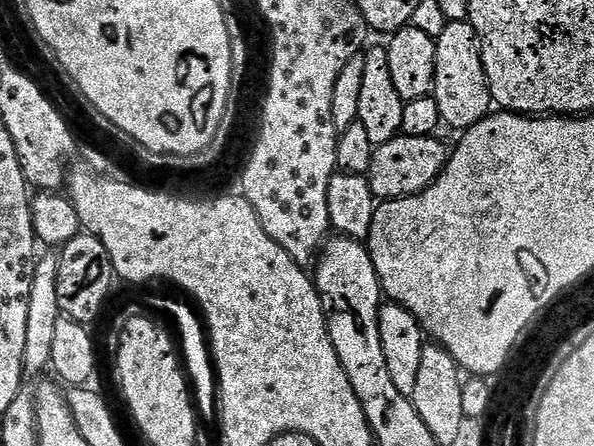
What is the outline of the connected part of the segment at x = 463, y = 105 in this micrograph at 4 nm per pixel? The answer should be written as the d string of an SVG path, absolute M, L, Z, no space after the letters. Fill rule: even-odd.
M451 21L443 27L443 35L435 40L435 79L431 96L439 103L439 115L446 126L456 131L470 129L491 113L491 81L488 76L485 78L486 62L477 33L468 21Z

